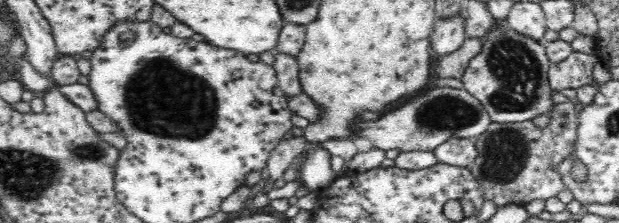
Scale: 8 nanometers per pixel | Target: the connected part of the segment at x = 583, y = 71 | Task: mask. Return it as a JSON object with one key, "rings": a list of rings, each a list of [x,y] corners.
{"rings":[[[573,51],[562,61],[552,64],[549,70],[549,85],[552,92],[578,89],[582,85],[597,86],[593,77],[596,54]]]}

